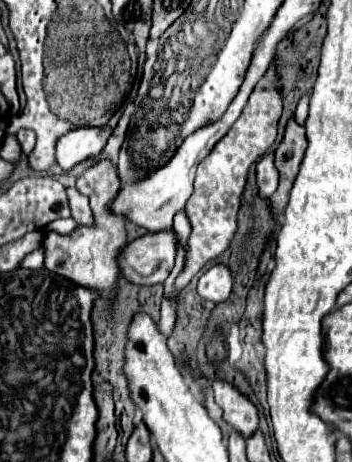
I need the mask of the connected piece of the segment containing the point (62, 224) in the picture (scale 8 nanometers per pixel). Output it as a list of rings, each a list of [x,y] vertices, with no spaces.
[[[59,218],[59,220],[51,222],[43,232],[57,232],[57,234],[67,236],[67,234],[73,234],[73,230],[77,230],[77,226],[79,224],[73,218]]]

